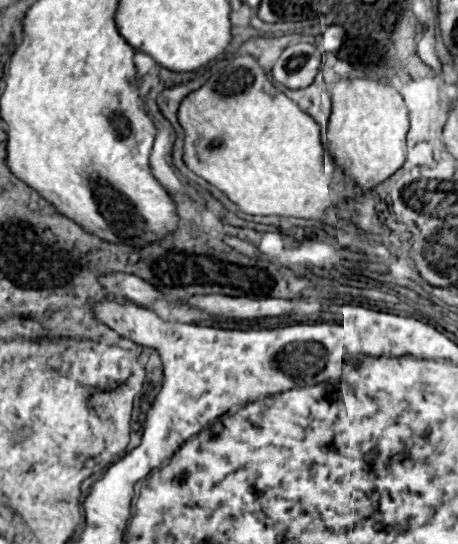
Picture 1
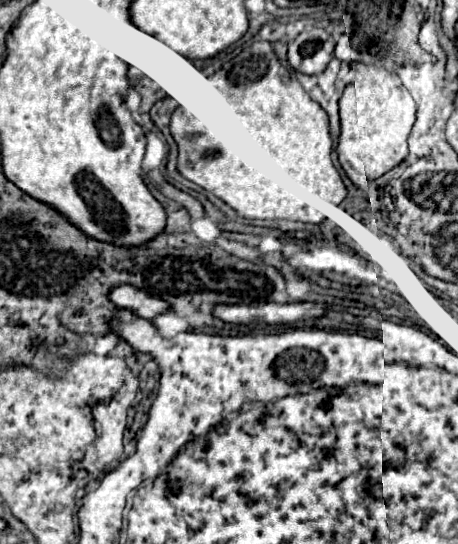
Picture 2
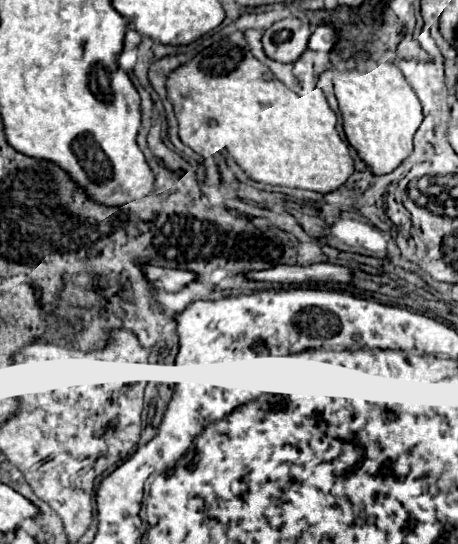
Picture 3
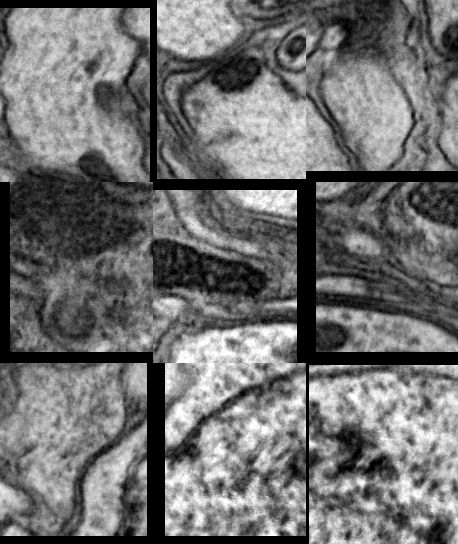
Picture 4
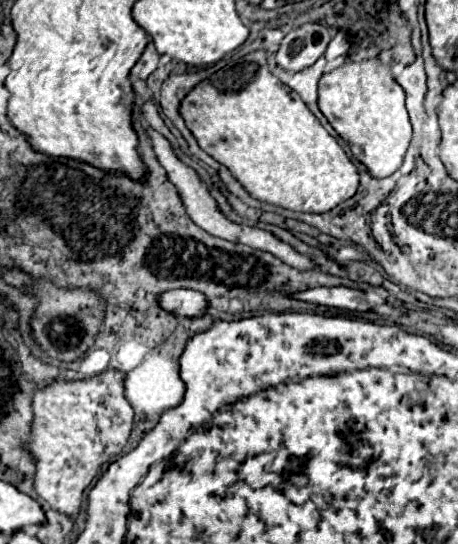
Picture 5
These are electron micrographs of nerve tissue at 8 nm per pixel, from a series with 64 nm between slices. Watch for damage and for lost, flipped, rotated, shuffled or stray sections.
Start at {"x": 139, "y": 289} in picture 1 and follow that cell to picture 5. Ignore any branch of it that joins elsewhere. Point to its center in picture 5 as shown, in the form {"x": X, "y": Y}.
{"x": 182, "y": 303}

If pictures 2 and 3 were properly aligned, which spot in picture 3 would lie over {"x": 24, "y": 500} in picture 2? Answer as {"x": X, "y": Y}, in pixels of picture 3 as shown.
{"x": 40, "y": 483}

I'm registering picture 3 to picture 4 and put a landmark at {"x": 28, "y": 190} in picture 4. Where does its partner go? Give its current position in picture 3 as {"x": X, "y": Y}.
{"x": 9, "y": 191}

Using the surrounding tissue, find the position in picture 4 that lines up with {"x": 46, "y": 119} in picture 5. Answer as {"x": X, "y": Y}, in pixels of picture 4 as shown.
{"x": 43, "y": 126}

